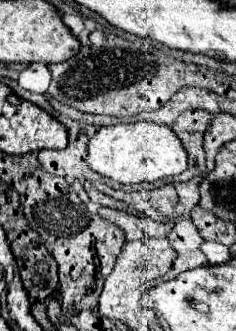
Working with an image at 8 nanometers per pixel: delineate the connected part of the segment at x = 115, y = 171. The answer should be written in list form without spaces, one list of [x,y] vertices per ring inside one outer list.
[[[143,120],[135,124],[115,124],[99,128],[89,140],[87,164],[91,166],[91,170],[109,180],[133,186],[181,174],[183,170],[187,170],[187,154],[169,126]]]

